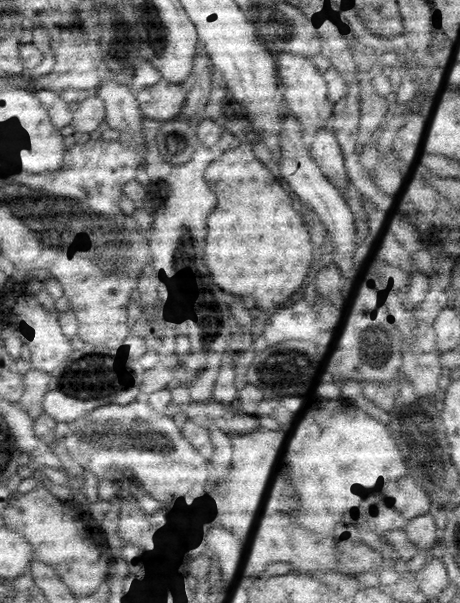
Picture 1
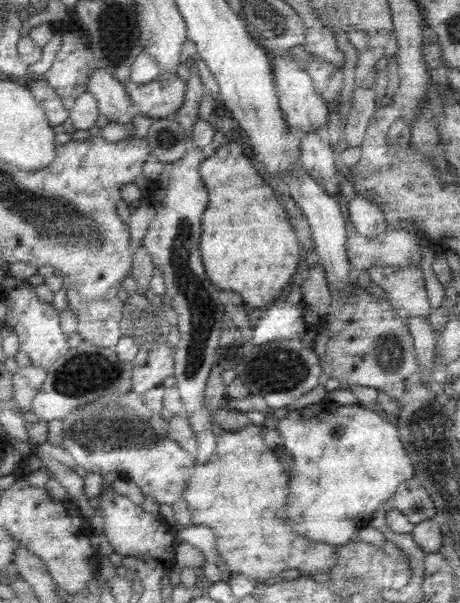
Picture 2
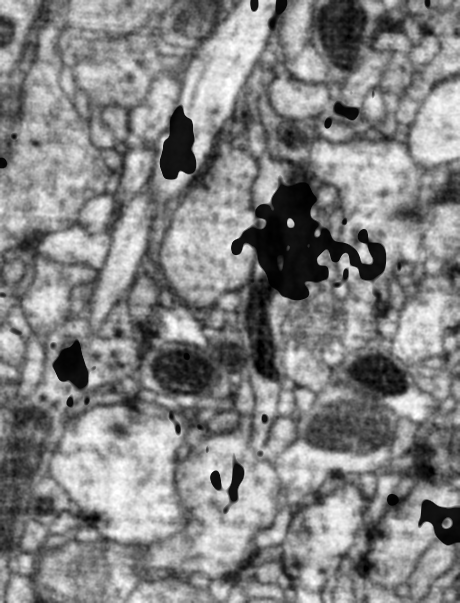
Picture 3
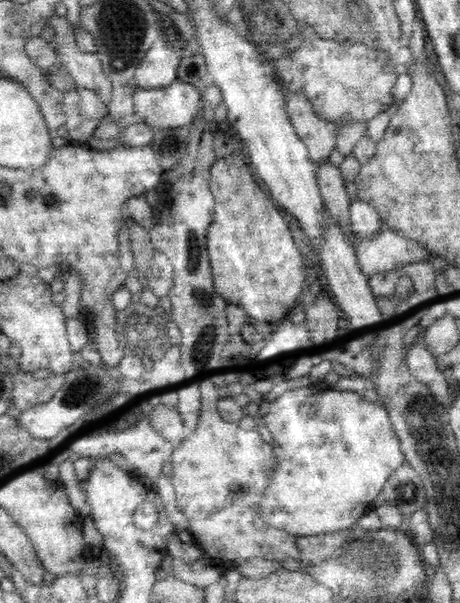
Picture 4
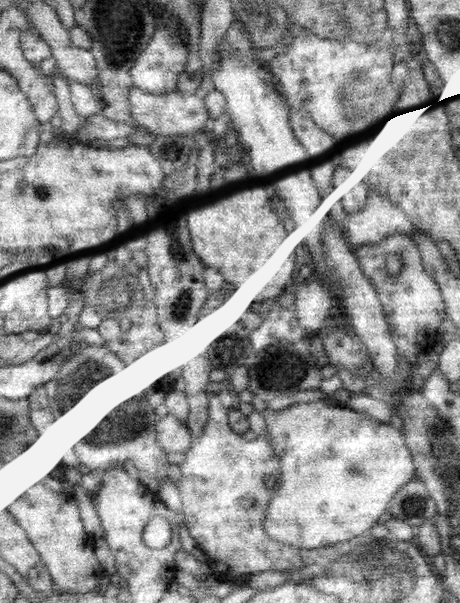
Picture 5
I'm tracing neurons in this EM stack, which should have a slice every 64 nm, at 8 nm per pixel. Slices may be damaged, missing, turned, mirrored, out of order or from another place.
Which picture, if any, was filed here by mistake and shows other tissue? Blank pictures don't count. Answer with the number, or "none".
none

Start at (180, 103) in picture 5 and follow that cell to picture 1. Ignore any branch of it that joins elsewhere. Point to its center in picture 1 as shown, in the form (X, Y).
(160, 103)

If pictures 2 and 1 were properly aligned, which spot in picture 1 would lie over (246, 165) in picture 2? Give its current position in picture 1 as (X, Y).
(257, 169)

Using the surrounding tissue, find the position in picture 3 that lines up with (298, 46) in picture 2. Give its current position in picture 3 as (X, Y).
(161, 46)

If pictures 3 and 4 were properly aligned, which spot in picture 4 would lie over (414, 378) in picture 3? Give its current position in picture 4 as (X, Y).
(51, 391)

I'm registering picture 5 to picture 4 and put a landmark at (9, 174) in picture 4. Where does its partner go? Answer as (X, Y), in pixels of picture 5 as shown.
(0, 165)

